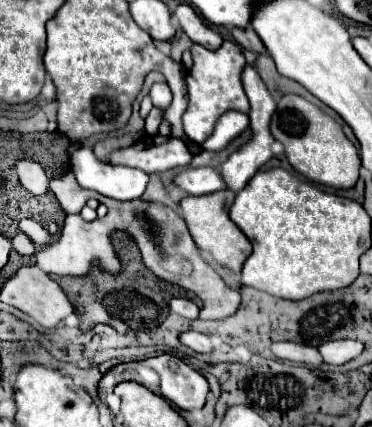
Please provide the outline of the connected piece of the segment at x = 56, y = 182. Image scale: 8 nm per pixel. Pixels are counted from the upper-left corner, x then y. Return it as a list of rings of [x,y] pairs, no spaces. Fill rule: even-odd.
[[[66,171],[66,173],[62,173],[60,177],[52,179],[52,181],[50,181],[50,191],[56,195],[56,199],[58,199],[58,203],[60,203],[62,207],[64,207],[64,205],[86,205],[88,197],[94,197],[94,199],[98,199],[98,201],[104,203],[104,205],[112,203],[110,197],[104,197],[104,195],[100,195],[100,193],[96,193],[96,191],[88,191],[88,189],[80,187],[80,185],[76,183],[76,177],[72,175],[72,171]]]

